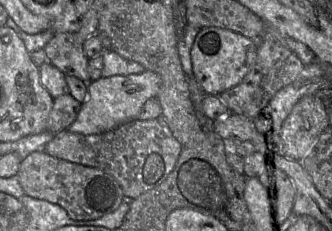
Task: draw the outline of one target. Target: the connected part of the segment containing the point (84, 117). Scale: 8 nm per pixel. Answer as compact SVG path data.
M152 71L127 76L101 77L87 84L87 93L81 103L78 116L69 127L69 131L83 135L100 134L112 130L124 123L136 121L143 104L156 98L161 87L160 77Z

